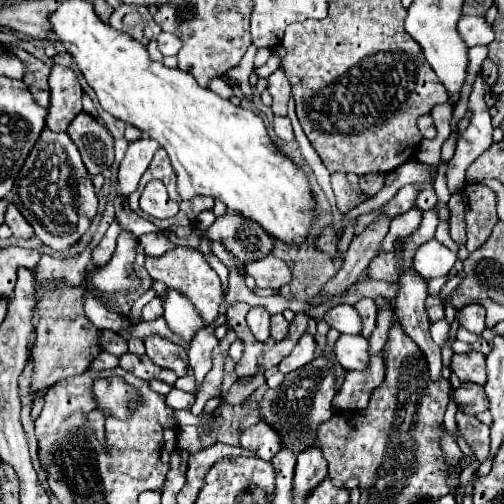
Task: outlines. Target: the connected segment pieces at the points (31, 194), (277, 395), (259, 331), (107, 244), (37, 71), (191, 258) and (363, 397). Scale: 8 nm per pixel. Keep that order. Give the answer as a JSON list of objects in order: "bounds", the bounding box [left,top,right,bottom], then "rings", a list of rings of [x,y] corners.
[{"bounds":[9,129,97,253],"rings":[[[43,129],[15,179],[9,201],[35,229],[35,235],[53,251],[61,253],[79,243],[79,239],[87,233],[91,219],[97,215],[97,193],[81,155],[67,133]]]},{"bounds":[257,357,335,453],"rings":[[[317,357],[307,367],[299,367],[297,371],[291,371],[285,375],[285,381],[275,387],[267,389],[263,393],[263,399],[259,401],[257,413],[261,421],[267,421],[267,425],[275,427],[283,439],[283,447],[295,453],[311,449],[311,445],[317,445],[317,429],[321,423],[325,423],[333,411],[331,401],[335,397],[335,377],[331,371],[331,363],[327,363],[325,357]]]},{"bounds":[247,307,269,343],"rings":[[[261,307],[251,309],[247,315],[247,325],[257,341],[265,343],[269,339],[269,313],[265,309]]]},{"bounds":[91,221,121,267],"rings":[[[113,221],[111,223],[111,227],[107,229],[107,233],[105,233],[105,237],[101,239],[101,243],[93,249],[93,253],[91,253],[91,263],[95,265],[95,267],[101,267],[103,263],[107,263],[107,259],[111,259],[111,255],[113,255],[113,251],[115,251],[115,241],[117,241],[117,235],[121,233],[121,225],[117,223],[117,221]]]},{"bounds":[7,47,51,107],"rings":[[[7,47],[11,49],[11,53],[19,55],[19,59],[23,59],[25,67],[27,67],[27,75],[25,75],[25,85],[29,87],[29,91],[33,93],[35,101],[41,105],[41,107],[49,107],[49,85],[47,85],[47,77],[51,73],[51,67],[45,65],[43,61],[35,59],[33,55],[29,55],[27,51],[21,51],[17,47]]]},{"bounds":[145,247,223,327],"rings":[[[175,247],[173,251],[167,251],[163,257],[147,257],[145,269],[151,275],[151,279],[161,281],[175,291],[183,291],[183,295],[187,295],[191,303],[199,307],[199,315],[203,315],[203,327],[209,327],[215,323],[219,315],[219,305],[223,301],[223,287],[217,273],[207,265],[205,257],[197,249]]]},{"bounds":[335,351,385,411],"rings":[[[383,351],[379,355],[371,357],[371,365],[365,371],[347,371],[345,383],[341,393],[335,397],[335,405],[343,411],[355,411],[355,407],[367,407],[371,391],[383,383],[383,373],[385,373],[385,359]]]}]

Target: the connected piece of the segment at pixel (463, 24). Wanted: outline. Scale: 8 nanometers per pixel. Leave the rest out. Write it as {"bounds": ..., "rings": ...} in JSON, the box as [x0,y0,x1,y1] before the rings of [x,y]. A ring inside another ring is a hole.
{"bounds":[457,15,495,47],"rings":[[[477,15],[477,17],[461,17],[459,19],[459,25],[457,25],[461,37],[465,39],[465,43],[469,47],[475,47],[475,45],[489,45],[491,39],[495,39],[495,33],[493,33],[493,27],[491,23],[483,17],[483,15]]]}

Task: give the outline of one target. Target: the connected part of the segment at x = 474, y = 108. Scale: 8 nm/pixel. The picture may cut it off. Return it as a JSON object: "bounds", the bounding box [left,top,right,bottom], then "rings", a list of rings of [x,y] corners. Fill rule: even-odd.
{"bounds":[447,73,491,193],"rings":[[[477,73],[475,83],[473,83],[473,91],[469,97],[469,127],[461,133],[459,141],[457,141],[457,149],[453,159],[447,163],[447,185],[451,193],[457,193],[457,189],[461,187],[463,179],[465,179],[465,171],[467,167],[483,153],[487,151],[487,147],[491,147],[491,115],[489,115],[489,107],[483,101],[483,95],[487,91],[487,83],[483,79],[481,73]]]}

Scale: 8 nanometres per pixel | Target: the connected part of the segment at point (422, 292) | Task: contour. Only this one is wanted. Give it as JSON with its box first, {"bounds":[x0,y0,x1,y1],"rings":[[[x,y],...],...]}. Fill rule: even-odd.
{"bounds":[395,271,441,381],"rings":[[[403,271],[399,277],[401,289],[395,305],[395,315],[399,315],[399,323],[403,323],[403,331],[407,337],[411,337],[419,349],[423,351],[423,357],[427,359],[429,377],[431,381],[439,381],[441,375],[441,349],[433,343],[429,335],[429,317],[425,311],[425,297],[427,297],[427,285],[423,277],[415,271]]]}

